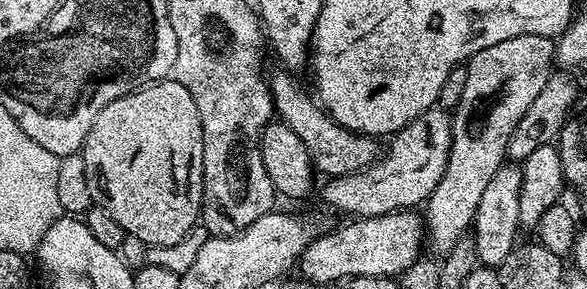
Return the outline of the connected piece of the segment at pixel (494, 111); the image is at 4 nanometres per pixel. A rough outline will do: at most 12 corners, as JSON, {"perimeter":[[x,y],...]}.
{"perimeter":[[556,42],[468,59],[446,172],[426,203],[440,256],[469,233]]}

